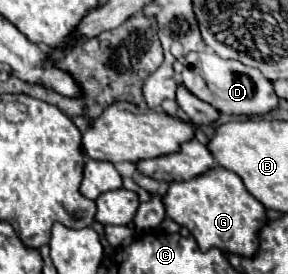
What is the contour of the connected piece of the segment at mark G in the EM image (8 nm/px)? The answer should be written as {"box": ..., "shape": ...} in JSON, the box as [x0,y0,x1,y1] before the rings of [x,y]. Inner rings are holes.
{"box":[162,166,268,256],"shape":[[[214,166],[206,170],[206,174],[198,174],[198,178],[186,182],[170,182],[166,194],[162,194],[162,204],[166,208],[166,216],[190,230],[200,250],[220,248],[238,256],[256,254],[256,234],[268,220],[266,208],[246,190],[242,178],[222,166]]]}

